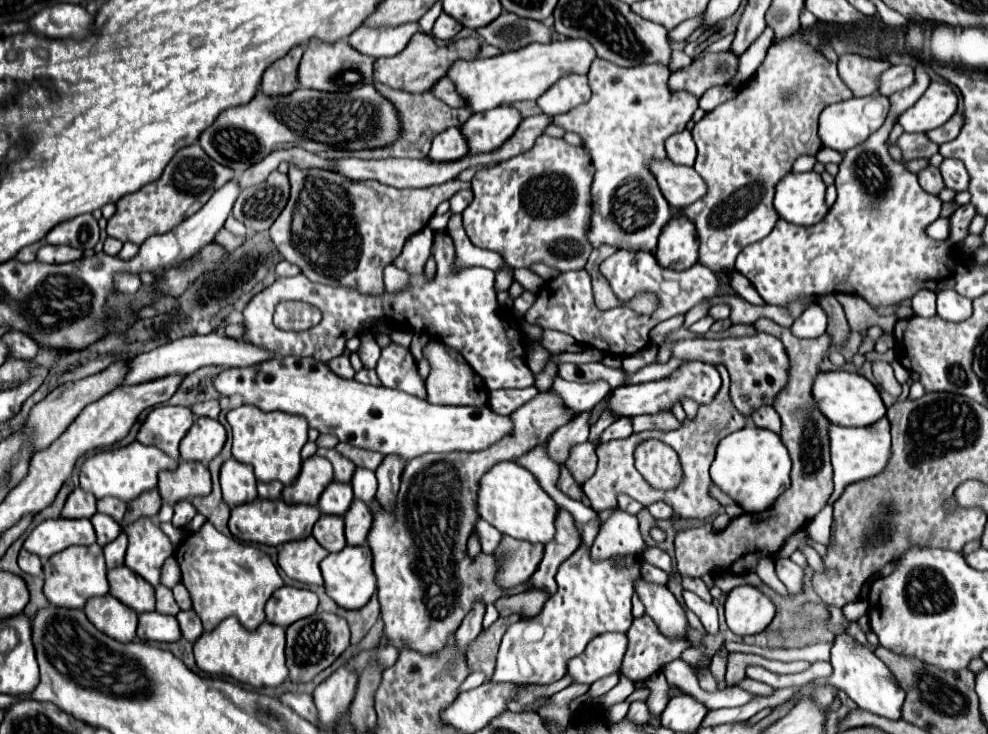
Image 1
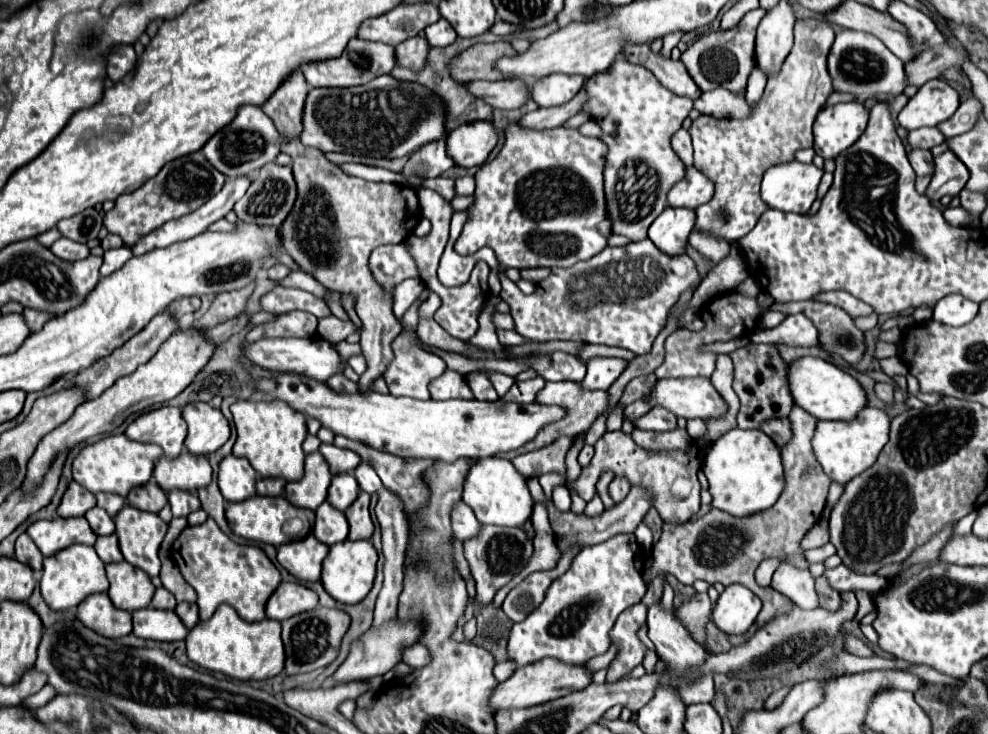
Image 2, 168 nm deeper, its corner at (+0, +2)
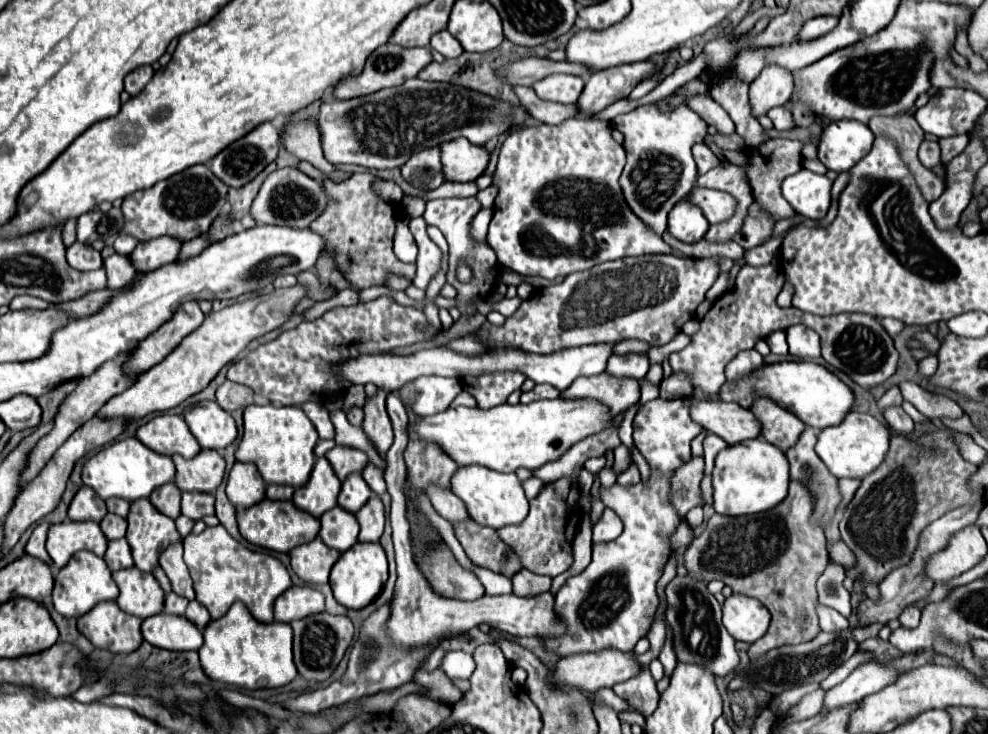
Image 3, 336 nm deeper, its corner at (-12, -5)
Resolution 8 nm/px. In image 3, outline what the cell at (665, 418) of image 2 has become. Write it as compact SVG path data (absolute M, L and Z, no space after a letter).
M650 400L640 406L636 418L634 418L634 444L644 456L644 460L650 466L650 478L648 482L640 482L632 488L624 488L620 484L614 484L612 488L602 488L598 490L598 496L604 506L614 510L624 526L624 532L612 540L612 542L602 542L592 548L592 562L588 568L576 576L570 576L566 584L558 590L556 594L556 612L558 616L568 624L568 632L560 638L550 638L546 640L548 650L558 652L560 656L570 656L570 654L580 654L580 652L600 652L602 648L616 648L622 652L630 652L640 638L644 638L654 622L654 614L658 608L658 598L656 598L656 582L662 576L664 562L668 558L666 550L670 548L670 536L676 532L680 524L678 512L672 508L672 502L668 500L668 480L672 478L672 472L680 468L680 464L690 460L690 442L704 432L700 424L696 424L690 418L690 408L688 400Z

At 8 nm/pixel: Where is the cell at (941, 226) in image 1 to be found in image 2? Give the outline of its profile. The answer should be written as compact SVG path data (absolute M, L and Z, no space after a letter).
M948 207L948 209L944 209L944 219L946 219L950 225L956 225L956 227L962 227L962 225L964 225L964 227L966 227L970 215L968 215L962 207L956 207L956 209Z

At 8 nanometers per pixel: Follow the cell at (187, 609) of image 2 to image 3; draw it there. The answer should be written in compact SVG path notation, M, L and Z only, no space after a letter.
M192 600L192 602L188 604L184 616L186 616L188 620L192 620L198 628L204 628L204 626L210 622L210 614L208 614L208 610L206 610L200 602L196 602L196 600Z

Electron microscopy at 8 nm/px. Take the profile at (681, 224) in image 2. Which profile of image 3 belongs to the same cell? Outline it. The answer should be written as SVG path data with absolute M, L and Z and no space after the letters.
M686 196L686 200L680 200L680 204L676 204L676 208L668 214L668 228L674 238L692 244L704 238L710 224L700 208L696 208L696 204L692 204Z

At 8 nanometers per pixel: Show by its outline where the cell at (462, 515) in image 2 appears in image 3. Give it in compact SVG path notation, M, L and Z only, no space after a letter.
M430 484L426 488L426 494L428 494L434 510L442 518L446 518L448 522L464 522L464 520L470 518L464 502L458 496L454 496L450 490L444 490L444 488L436 486L436 484Z

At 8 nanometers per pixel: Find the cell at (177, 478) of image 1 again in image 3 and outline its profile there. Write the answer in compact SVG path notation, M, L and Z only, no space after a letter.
M202 450L190 460L174 454L172 460L176 464L176 486L180 490L214 492L224 478L224 458L216 450Z

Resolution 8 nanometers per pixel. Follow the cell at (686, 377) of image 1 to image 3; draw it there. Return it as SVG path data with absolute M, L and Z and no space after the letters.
M692 400L692 420L696 420L706 432L724 438L728 444L744 442L760 436L760 422L750 410L734 402L720 400Z

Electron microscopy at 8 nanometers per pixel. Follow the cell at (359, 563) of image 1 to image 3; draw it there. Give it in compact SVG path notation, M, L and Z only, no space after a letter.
M356 542L352 548L342 552L342 556L336 560L336 564L332 566L332 572L330 572L330 586L332 586L336 602L346 608L352 608L352 610L360 610L360 608L368 606L378 596L378 592L382 590L386 580L388 580L388 562L386 562L386 554L378 542L374 542L374 544Z

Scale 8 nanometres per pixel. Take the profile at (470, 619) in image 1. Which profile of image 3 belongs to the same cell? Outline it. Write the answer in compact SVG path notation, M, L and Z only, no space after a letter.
M464 520L464 524L452 524L452 528L466 556L474 564L504 574L508 578L522 570L520 558L512 552L512 548L500 542L492 528L480 526L474 520Z

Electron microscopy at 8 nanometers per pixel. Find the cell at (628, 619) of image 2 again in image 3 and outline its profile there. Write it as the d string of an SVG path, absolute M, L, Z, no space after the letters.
M642 668L642 672L638 676L616 684L614 692L618 696L622 696L622 700L626 700L630 704L630 708L640 712L644 718L656 710L656 704L660 698L660 694L656 690L656 682L652 680L648 668Z

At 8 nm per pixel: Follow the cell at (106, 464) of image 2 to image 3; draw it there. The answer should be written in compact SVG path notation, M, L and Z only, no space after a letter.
M124 438L102 448L98 454L84 462L82 482L96 490L102 500L116 496L132 502L138 498L148 498L152 490L162 484L174 482L174 464L170 456L156 454L154 450L146 448L138 438Z

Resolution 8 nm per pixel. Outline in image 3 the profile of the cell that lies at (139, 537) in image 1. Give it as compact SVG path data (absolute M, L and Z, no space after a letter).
M148 498L134 500L128 512L128 532L126 540L132 548L134 566L142 572L152 572L154 564L158 564L160 552L176 542L182 540L174 520L158 512Z

